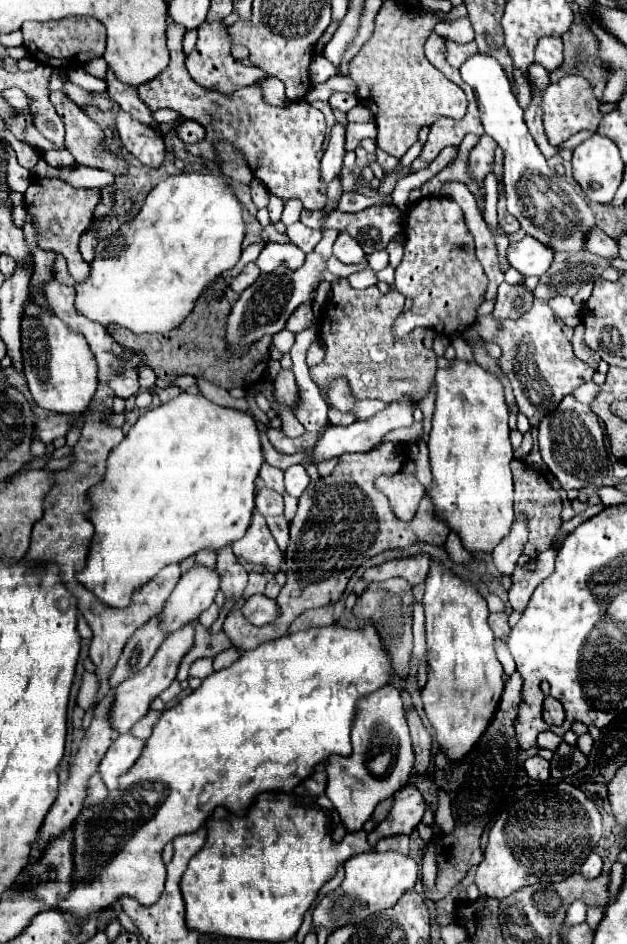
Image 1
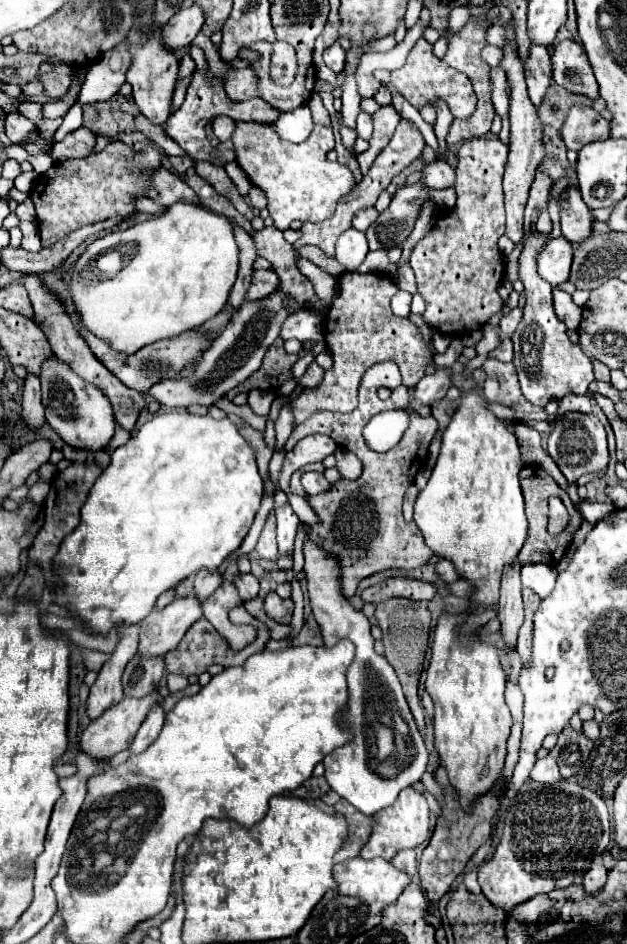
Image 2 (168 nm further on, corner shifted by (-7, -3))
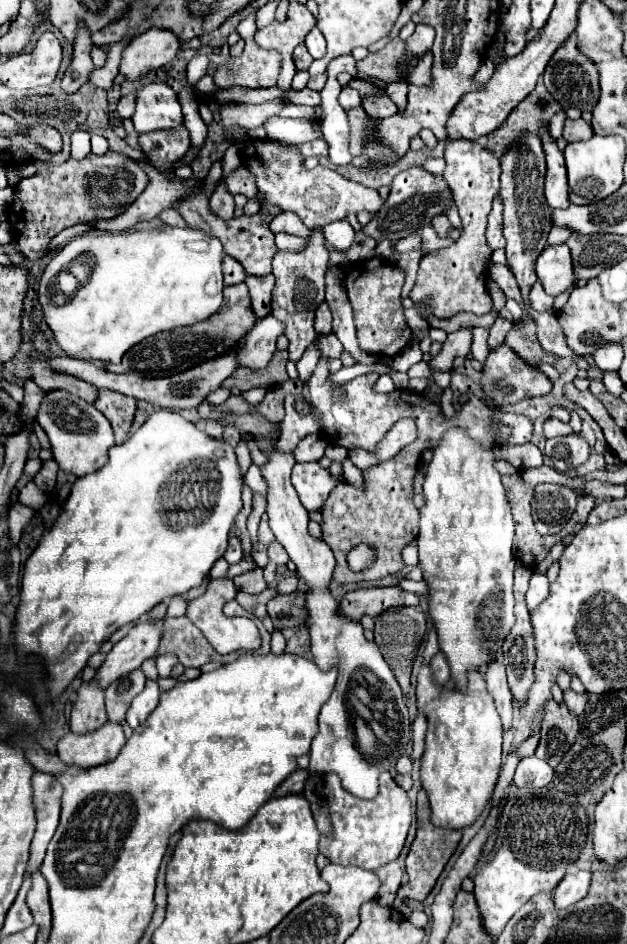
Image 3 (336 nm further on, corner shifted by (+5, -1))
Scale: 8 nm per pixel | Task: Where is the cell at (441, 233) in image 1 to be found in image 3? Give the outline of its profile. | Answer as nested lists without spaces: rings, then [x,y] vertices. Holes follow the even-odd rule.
[[[448,140],[444,150],[446,170],[444,180],[448,182],[456,206],[460,210],[462,234],[460,238],[440,248],[438,254],[426,254],[420,260],[416,284],[410,292],[412,302],[428,302],[430,310],[438,318],[450,318],[458,312],[486,314],[492,308],[492,298],[486,290],[488,282],[488,264],[492,250],[486,242],[486,216],[492,210],[492,198],[500,188],[500,158],[488,148],[474,140]]]

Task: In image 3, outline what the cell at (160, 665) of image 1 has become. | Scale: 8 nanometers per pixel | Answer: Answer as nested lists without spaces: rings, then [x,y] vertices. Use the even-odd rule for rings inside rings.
[[[108,720],[98,730],[92,730],[86,734],[68,732],[58,742],[58,756],[66,764],[92,768],[114,760],[124,744],[126,744],[126,738],[122,730],[122,722]]]

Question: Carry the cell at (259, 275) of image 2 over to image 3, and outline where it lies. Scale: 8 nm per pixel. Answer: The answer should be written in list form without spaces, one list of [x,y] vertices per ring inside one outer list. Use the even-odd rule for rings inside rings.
[[[246,276],[244,282],[250,290],[250,302],[256,318],[270,314],[270,294],[274,288],[274,276]]]

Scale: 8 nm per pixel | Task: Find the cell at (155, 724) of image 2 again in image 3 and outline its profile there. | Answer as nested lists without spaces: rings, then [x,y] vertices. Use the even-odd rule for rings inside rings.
[[[146,680],[146,688],[132,700],[132,706],[126,714],[126,722],[132,730],[136,730],[140,724],[146,722],[146,718],[158,706],[158,698],[160,698],[158,684],[154,680]]]

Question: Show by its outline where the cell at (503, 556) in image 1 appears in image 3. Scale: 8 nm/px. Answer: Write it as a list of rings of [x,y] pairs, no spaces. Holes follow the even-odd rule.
[[[500,652],[488,664],[486,682],[488,682],[488,692],[494,696],[498,714],[502,716],[502,724],[508,730],[510,724],[512,724],[512,694],[510,694],[510,688],[508,688],[508,682],[506,682],[506,668],[502,664]]]

